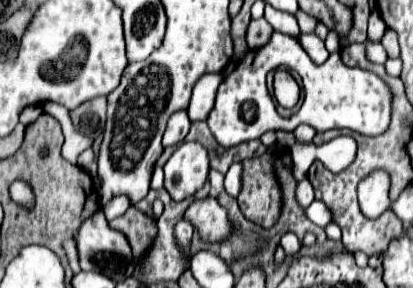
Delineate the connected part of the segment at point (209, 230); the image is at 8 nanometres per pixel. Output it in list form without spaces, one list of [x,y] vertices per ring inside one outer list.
[[[213,197],[193,201],[185,211],[183,219],[199,231],[199,237],[205,243],[225,241],[233,233],[233,223],[227,215],[227,209],[221,207]]]

